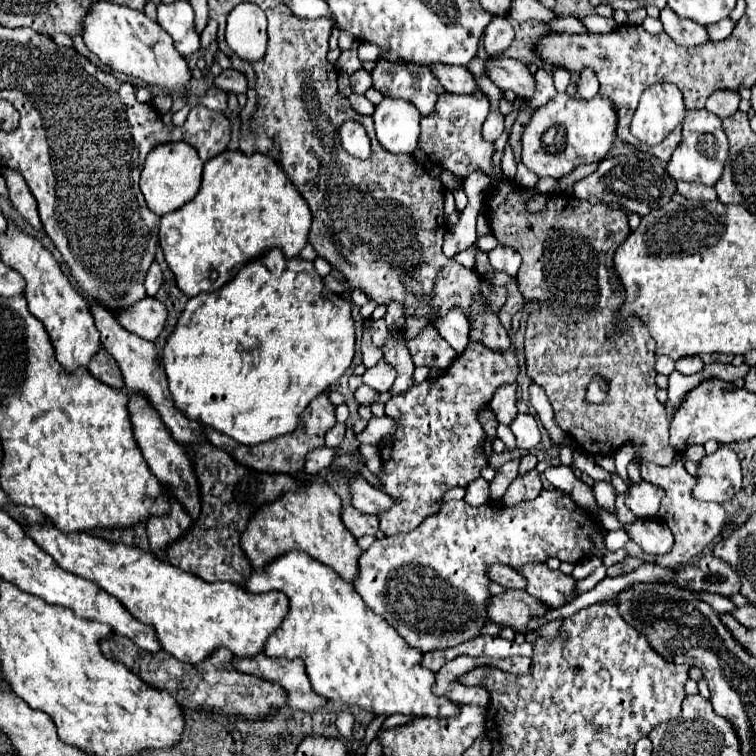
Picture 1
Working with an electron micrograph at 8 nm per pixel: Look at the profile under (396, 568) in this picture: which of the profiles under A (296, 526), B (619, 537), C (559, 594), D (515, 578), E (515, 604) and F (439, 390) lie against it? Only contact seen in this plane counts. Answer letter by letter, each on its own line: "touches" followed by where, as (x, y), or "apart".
A: touches (358, 567)
B: touches (605, 542)
C: touches (531, 563)
D: touches (499, 564)
E: touches (487, 609)
F: touches (417, 526)

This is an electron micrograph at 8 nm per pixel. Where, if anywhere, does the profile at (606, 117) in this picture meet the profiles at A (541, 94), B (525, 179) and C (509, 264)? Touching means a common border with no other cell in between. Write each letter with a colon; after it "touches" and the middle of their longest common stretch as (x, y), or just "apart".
A: touches (547, 102)
B: touches (529, 169)
C: apart

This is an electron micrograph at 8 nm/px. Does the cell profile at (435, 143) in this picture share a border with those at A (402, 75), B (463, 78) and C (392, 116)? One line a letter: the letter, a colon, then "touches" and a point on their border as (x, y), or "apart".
A: touches (434, 105)
B: touches (462, 93)
C: touches (419, 131)

